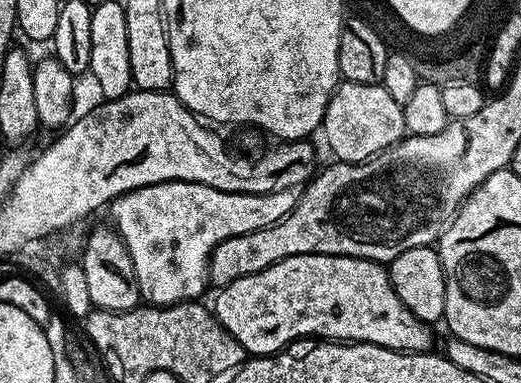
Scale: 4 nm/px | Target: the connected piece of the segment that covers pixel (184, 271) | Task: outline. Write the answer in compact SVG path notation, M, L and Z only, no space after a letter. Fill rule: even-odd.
M170 180L150 184L118 196L109 205L109 213L115 221L113 227L125 242L129 258L133 258L133 270L137 274L137 286L142 303L156 308L168 308L171 304L195 302L209 288L209 261L215 247L234 236L249 234L265 226L284 220L293 211L300 193L293 188L277 190L273 194L237 194L222 192L204 184L184 180Z

